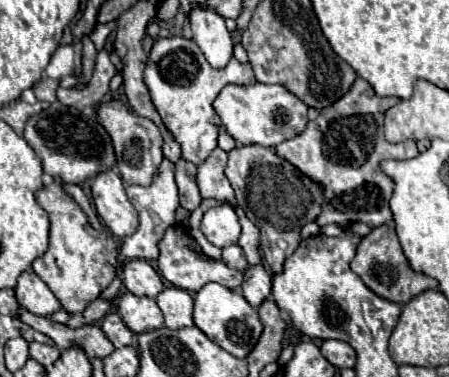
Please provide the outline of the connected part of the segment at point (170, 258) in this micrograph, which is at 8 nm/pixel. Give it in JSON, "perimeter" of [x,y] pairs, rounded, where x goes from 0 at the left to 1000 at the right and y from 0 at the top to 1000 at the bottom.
{"perimeter":[[[381,597],[381,607],[367,613],[359,645],[354,645],[354,687],[350,687],[350,703],[354,703],[354,719],[359,729],[390,761],[403,761],[403,767],[416,767],[416,772],[443,772],[452,756],[479,745],[506,767],[532,767],[537,751],[541,751],[541,724],[528,719],[528,714],[514,714],[506,708],[497,692],[470,692],[470,687],[448,687],[434,666],[421,660],[421,618],[408,597]]]}

